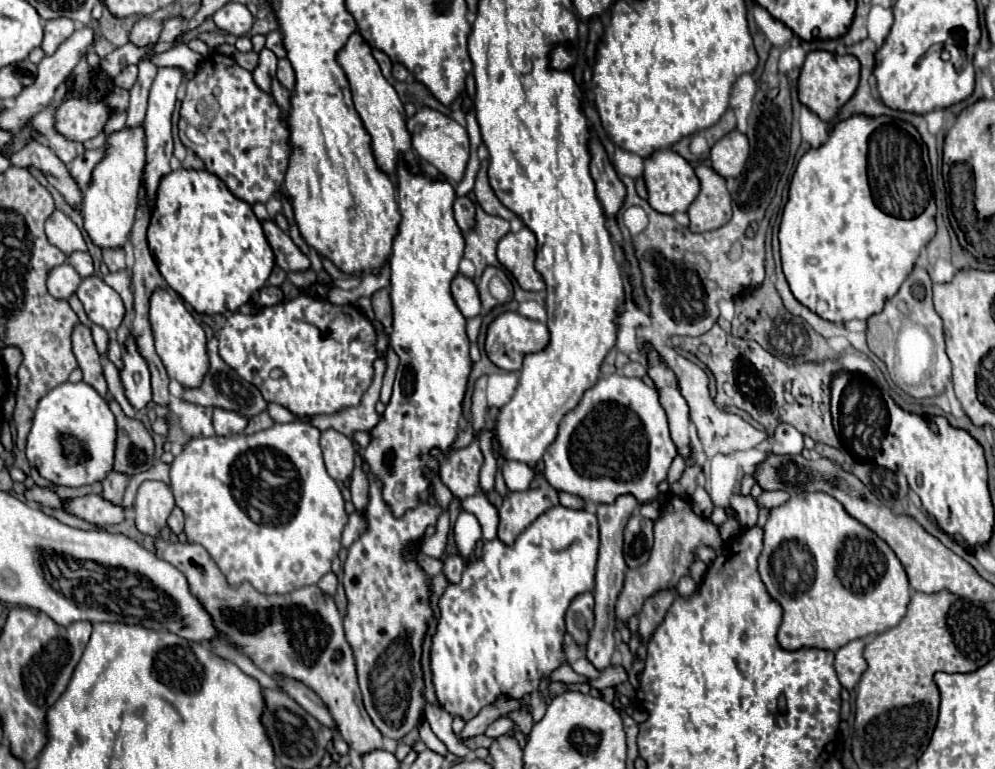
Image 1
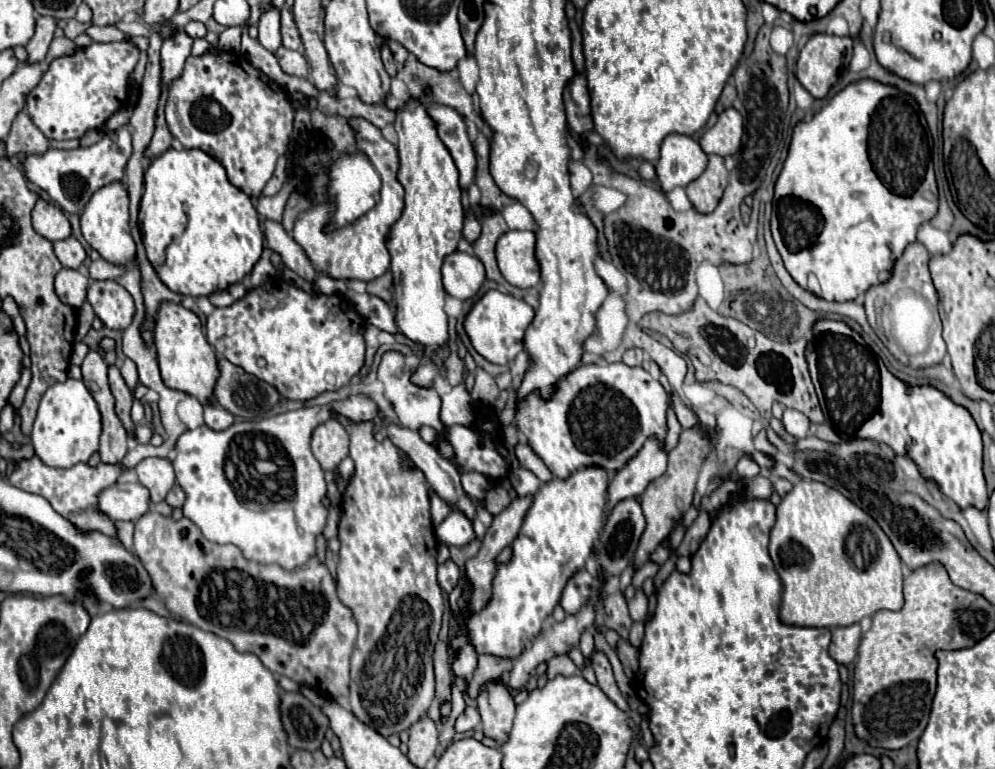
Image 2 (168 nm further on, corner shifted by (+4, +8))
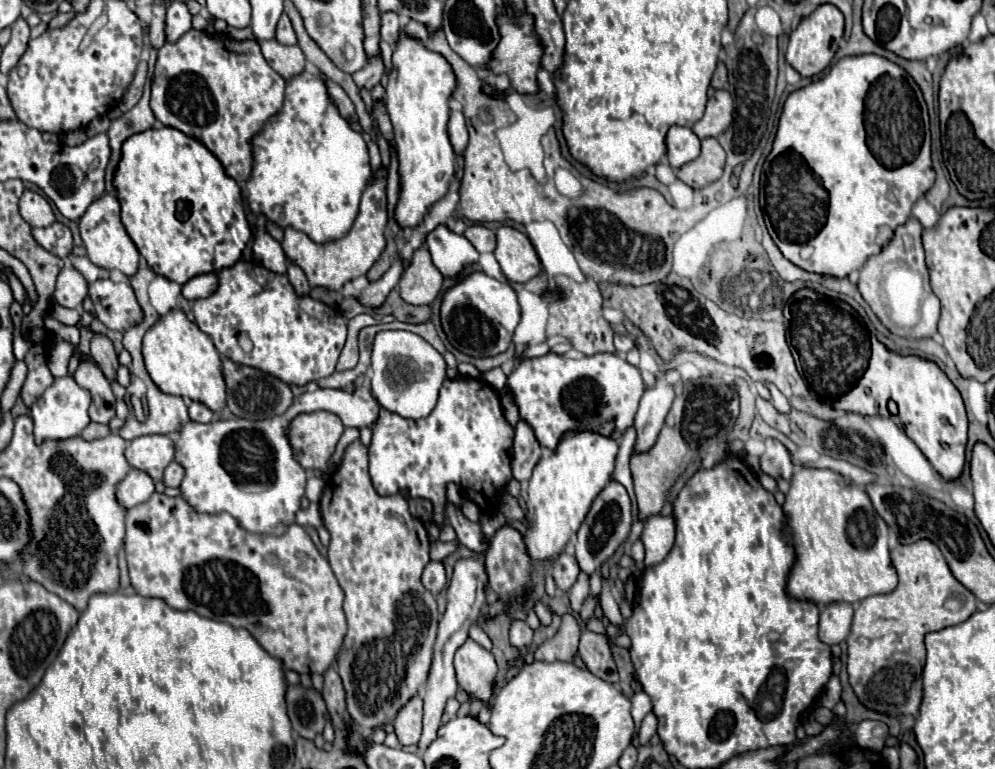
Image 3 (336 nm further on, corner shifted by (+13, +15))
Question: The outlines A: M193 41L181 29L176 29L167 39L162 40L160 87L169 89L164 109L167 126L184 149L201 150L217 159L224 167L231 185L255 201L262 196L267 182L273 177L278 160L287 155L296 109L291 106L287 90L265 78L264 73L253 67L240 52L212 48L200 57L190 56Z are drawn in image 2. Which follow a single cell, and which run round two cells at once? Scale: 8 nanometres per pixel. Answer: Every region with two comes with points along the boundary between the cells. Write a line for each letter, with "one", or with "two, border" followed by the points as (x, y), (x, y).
A: two, border (189, 55), (186, 58), (182, 72), (168, 87)

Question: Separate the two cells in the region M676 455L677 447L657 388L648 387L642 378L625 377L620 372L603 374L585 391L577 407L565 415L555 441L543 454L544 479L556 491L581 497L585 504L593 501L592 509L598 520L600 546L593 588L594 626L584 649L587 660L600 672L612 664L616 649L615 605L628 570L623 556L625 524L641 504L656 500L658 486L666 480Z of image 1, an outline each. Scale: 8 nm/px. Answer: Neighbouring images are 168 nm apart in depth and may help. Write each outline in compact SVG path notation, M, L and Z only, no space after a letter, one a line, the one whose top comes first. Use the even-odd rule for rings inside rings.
M620 372L603 374L585 391L581 402L569 411L558 427L555 441L543 454L544 479L556 491L581 497L585 504L613 503L619 495L632 494L637 502L653 502L658 497L658 486L666 480L673 458L678 455L671 438L665 409L660 403L656 387L648 387L642 378L625 377Z
M626 494L619 495L613 503L599 503L592 507L599 524L600 546L596 563L595 587L593 588L594 626L584 649L587 660L600 672L612 664L611 658L616 649L615 632L618 617L616 616L615 605L619 592L623 588L626 570L628 570L623 556L624 527L629 516L638 511L640 505L634 495Z

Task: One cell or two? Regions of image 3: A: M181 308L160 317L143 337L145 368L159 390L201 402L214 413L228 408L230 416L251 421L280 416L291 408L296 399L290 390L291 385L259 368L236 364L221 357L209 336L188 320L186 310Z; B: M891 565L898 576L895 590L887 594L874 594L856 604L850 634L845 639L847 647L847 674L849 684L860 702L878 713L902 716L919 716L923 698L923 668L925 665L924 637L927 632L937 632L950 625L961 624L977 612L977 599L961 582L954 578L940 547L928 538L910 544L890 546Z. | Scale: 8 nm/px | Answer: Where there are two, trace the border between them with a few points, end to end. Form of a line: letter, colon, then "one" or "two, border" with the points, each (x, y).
A: two, border (221, 357), (225, 382), (227, 407)
B: one

